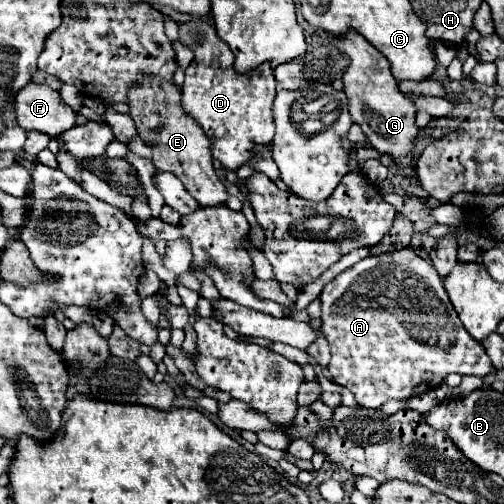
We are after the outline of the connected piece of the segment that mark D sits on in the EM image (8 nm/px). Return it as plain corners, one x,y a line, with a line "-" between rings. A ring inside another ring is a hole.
193,16
189,22
179,24
179,42
189,44
195,52
195,60
185,68
183,108
209,136
213,158
235,170
251,158
255,144
271,144
273,140
275,122
271,106
277,94
273,70
269,64
261,64
251,72
239,74
233,68
233,52
219,38
211,16
-
219,128
223,128
221,136

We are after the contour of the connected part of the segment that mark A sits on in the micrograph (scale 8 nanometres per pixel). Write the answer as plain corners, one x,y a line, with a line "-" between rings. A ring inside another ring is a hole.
409,246
381,256
367,256
331,280
321,292
321,322
321,330
331,346
331,364
327,368
333,382
349,388
355,400
367,408
377,408
393,398
407,400
431,392
451,372
461,376
493,372
481,342
473,340
463,328
433,264
419,258

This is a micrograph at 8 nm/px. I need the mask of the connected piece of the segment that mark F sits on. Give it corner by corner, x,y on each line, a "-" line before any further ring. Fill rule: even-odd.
29,82
15,98
17,124
23,130
41,130
49,136
59,136
75,126
75,112
67,106
59,92
47,84

